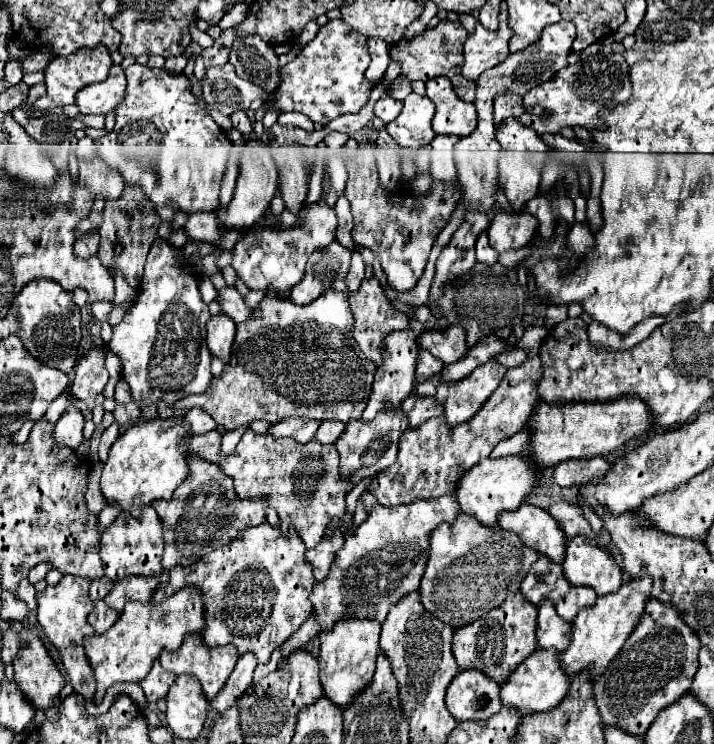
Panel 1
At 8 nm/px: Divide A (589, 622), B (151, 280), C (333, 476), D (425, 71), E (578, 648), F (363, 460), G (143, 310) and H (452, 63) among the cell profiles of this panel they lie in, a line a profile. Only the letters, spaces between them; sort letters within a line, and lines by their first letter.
A E
B G
C
D H
F

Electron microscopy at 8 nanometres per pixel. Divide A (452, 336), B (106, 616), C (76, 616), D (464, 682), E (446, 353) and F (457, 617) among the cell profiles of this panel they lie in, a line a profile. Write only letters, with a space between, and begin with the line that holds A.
A E
B
C
D
F

